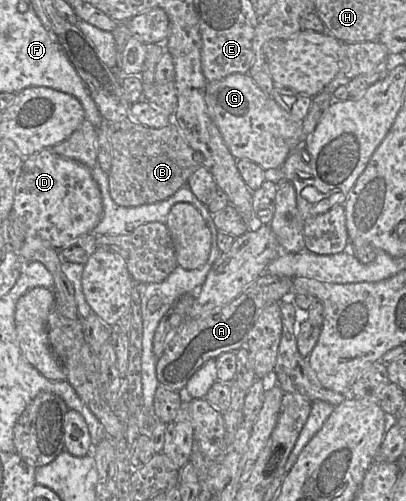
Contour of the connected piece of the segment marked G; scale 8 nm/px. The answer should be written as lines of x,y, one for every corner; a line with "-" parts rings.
234,73
219,81
208,82
205,100
224,143
237,160
250,160
265,171
278,169
299,143
301,121
293,119
248,73

